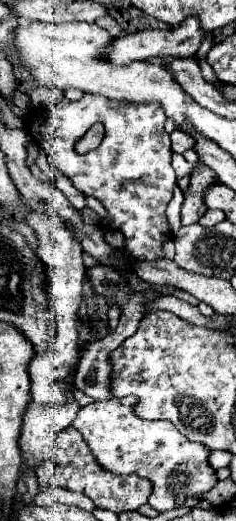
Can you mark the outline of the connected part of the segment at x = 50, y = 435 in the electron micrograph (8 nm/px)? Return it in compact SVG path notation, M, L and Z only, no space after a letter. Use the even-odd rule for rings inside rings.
M76 400L48 406L38 406L34 402L28 404L20 432L24 468L32 468L34 460L50 460L56 436L72 424L72 418L78 410L80 406Z

